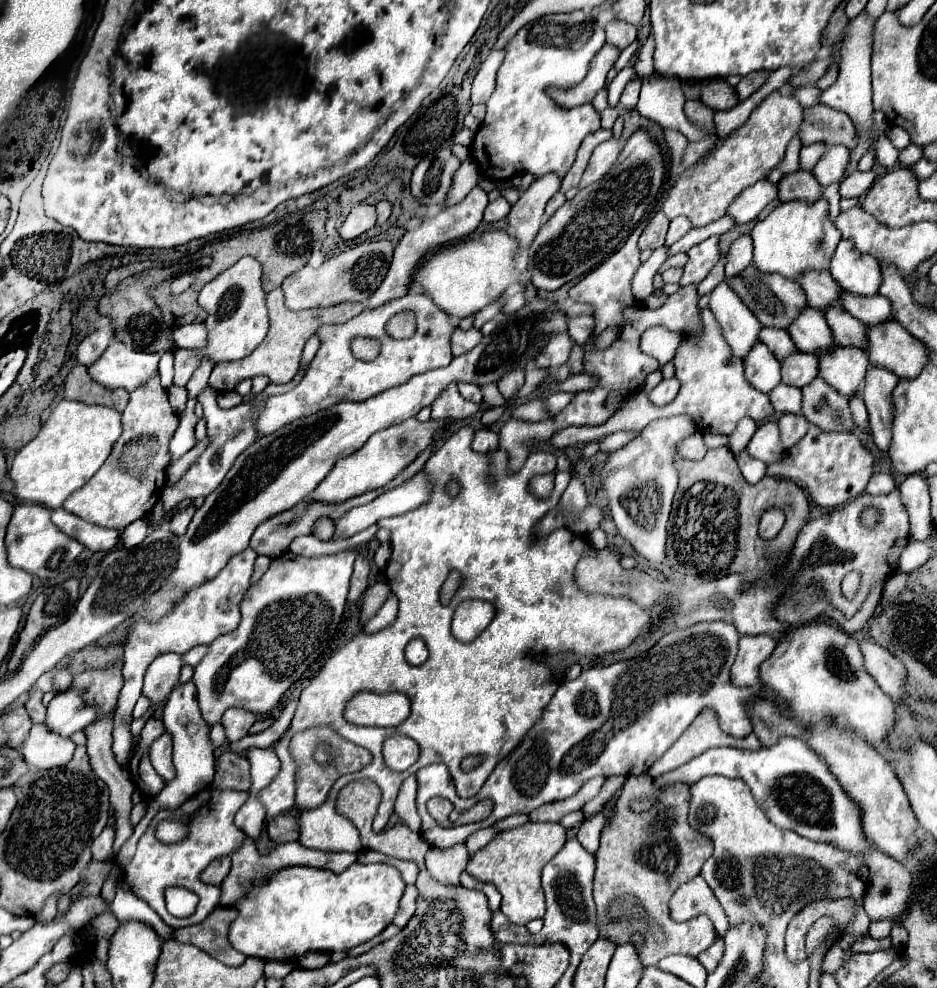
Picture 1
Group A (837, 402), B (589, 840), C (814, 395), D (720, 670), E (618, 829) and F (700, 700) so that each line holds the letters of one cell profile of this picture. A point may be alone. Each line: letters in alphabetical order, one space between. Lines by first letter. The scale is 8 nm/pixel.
A C
B
D F
E

